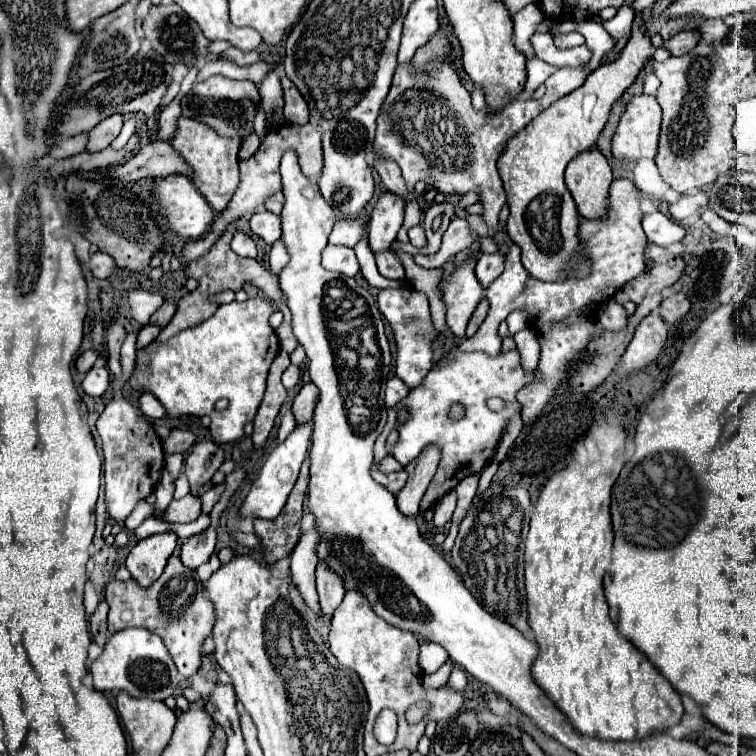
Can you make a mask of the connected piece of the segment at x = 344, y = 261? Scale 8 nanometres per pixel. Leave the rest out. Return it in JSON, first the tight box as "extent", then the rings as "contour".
{"extent":[323,246,359,276],"contour":[[[327,246],[323,250],[323,266],[327,270],[339,272],[343,276],[355,276],[359,272],[359,264],[353,248],[347,246]]]}

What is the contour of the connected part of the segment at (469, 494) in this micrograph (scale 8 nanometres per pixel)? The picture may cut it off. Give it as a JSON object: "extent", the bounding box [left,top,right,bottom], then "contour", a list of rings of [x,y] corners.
{"extent":[451,474,479,522],"contour":[[[471,474],[467,478],[463,478],[457,486],[455,486],[455,492],[457,492],[457,508],[453,512],[453,520],[451,522],[461,522],[465,512],[469,510],[471,502],[473,502],[473,496],[477,492],[477,482],[479,482],[479,474]]]}

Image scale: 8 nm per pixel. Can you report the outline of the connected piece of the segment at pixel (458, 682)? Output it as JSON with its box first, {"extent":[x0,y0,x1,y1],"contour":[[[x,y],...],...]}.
{"extent":[445,666,468,694],"contour":[[[453,666],[453,672],[451,672],[451,676],[449,676],[449,680],[447,680],[445,686],[451,688],[451,690],[455,690],[455,692],[459,692],[459,694],[463,694],[468,682],[466,673],[459,666]]]}

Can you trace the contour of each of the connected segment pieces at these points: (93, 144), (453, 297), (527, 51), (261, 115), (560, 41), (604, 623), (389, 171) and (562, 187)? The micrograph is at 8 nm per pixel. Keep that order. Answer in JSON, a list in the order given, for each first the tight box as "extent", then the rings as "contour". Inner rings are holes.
[{"extent":[87,114,125,152],"contour":[[[113,114],[111,118],[105,118],[103,122],[99,122],[91,132],[89,132],[89,144],[87,150],[89,152],[99,152],[103,148],[107,148],[121,132],[125,118],[119,114]]]},{"extent":[439,248,485,338],"contour":[[[475,248],[473,254],[463,260],[463,264],[439,284],[443,302],[447,306],[447,326],[457,338],[465,338],[467,322],[473,316],[479,300],[485,296],[485,290],[475,276],[477,256],[479,248]]]},{"extent":[513,4,543,58],"contour":[[[529,4],[513,16],[513,44],[527,58],[535,56],[531,38],[537,32],[539,22],[543,22],[543,12],[541,12],[539,4]]]},{"extent":[253,101,267,140],"contour":[[[259,101],[257,105],[257,113],[253,119],[253,128],[254,131],[260,136],[262,140],[265,139],[265,136],[267,135],[267,132],[265,130],[265,111],[261,105],[261,101]]]},{"extent":[553,32,585,48],"contour":[[[569,32],[569,34],[555,34],[555,36],[553,36],[553,40],[555,40],[555,44],[557,44],[559,48],[571,48],[571,46],[579,46],[579,44],[583,44],[583,42],[585,42],[585,38],[583,38],[581,34],[577,34],[577,32]]]},{"extent":[525,402,683,740],"contour":[[[611,402],[613,406],[603,410],[601,418],[587,430],[587,434],[583,436],[583,440],[579,440],[575,444],[573,450],[573,458],[571,462],[555,472],[547,484],[543,486],[537,502],[535,502],[535,512],[531,514],[531,522],[529,522],[529,534],[527,534],[527,542],[525,542],[525,590],[527,590],[527,610],[529,610],[529,626],[535,632],[535,640],[539,644],[539,658],[533,664],[533,678],[535,682],[545,690],[545,694],[563,710],[563,714],[571,720],[571,724],[587,736],[593,738],[601,738],[601,740],[635,740],[635,738],[645,738],[655,730],[665,730],[667,726],[679,724],[681,716],[683,716],[683,704],[681,698],[677,694],[677,690],[671,686],[671,682],[647,660],[647,656],[637,650],[625,636],[621,636],[621,632],[617,630],[617,626],[613,624],[611,616],[609,616],[609,608],[603,596],[603,574],[609,566],[609,552],[613,546],[613,528],[611,528],[611,488],[621,472],[621,468],[625,466],[625,438],[627,432],[623,428],[621,422],[621,414],[623,414],[623,406],[619,402]]]},{"extent":[373,158,409,202],"contour":[[[375,158],[373,164],[375,164],[375,170],[379,172],[385,188],[387,188],[391,194],[397,194],[397,196],[400,196],[407,202],[409,190],[407,190],[407,186],[405,186],[405,180],[403,180],[403,176],[401,176],[399,166],[395,166],[395,162],[391,162],[391,160],[385,160],[385,162],[383,162],[383,160],[379,160],[379,158]]]},{"extent":[497,12,657,282],"contour":[[[635,12],[631,38],[619,58],[601,64],[587,76],[579,90],[573,90],[543,110],[519,134],[515,134],[501,152],[497,168],[507,194],[507,206],[511,210],[507,234],[521,248],[523,266],[533,278],[557,282],[565,278],[585,278],[591,274],[591,262],[583,260],[579,250],[579,212],[565,184],[565,168],[577,154],[595,146],[613,102],[635,82],[637,74],[653,58],[655,50],[657,48],[651,44],[643,26],[641,12]]]}]

